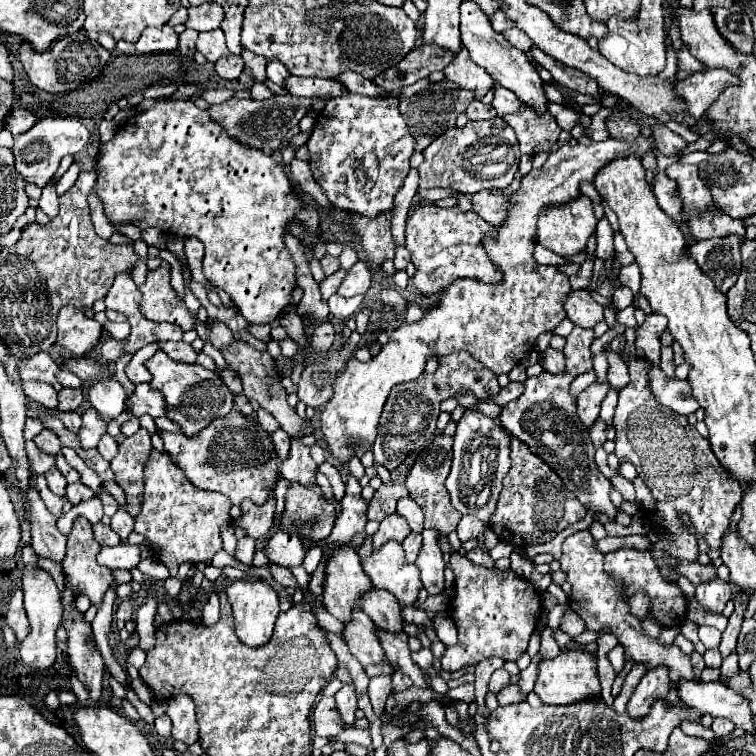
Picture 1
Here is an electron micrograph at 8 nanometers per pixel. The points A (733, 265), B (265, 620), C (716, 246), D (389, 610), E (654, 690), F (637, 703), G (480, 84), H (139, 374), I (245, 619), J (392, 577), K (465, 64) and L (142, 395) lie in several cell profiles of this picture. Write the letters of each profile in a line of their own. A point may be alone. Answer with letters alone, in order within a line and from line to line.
A C
B I
D
E F
G K
H
J
L

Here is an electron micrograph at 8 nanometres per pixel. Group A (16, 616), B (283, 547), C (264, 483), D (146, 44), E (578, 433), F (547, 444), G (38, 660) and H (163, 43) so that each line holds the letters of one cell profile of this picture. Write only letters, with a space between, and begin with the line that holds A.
A
B
C
D H
E F
G

